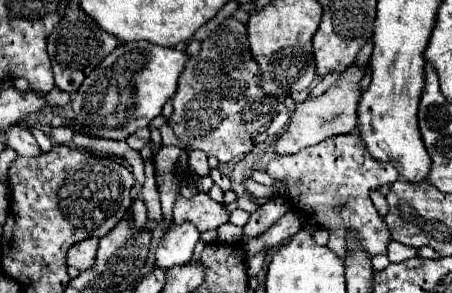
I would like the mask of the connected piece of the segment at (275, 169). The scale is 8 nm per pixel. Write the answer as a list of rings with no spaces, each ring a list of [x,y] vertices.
[[[349,132],[341,136],[331,136],[321,144],[309,146],[297,154],[273,158],[269,162],[269,176],[283,182],[283,186],[263,186],[257,184],[253,178],[247,178],[241,182],[247,190],[247,196],[251,200],[265,200],[273,196],[285,198],[293,210],[303,214],[305,222],[329,230],[327,248],[333,250],[343,262],[349,250],[349,234],[355,234],[359,246],[371,256],[387,252],[391,236],[385,222],[379,218],[369,194],[383,184],[393,184],[399,174],[393,166],[369,158],[359,134]]]

